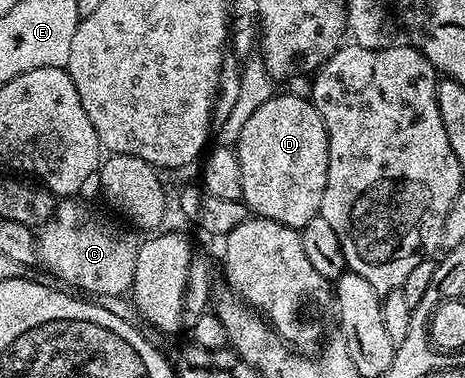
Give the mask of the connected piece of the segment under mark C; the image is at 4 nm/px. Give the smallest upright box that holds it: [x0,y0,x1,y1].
[36,199,141,298]

